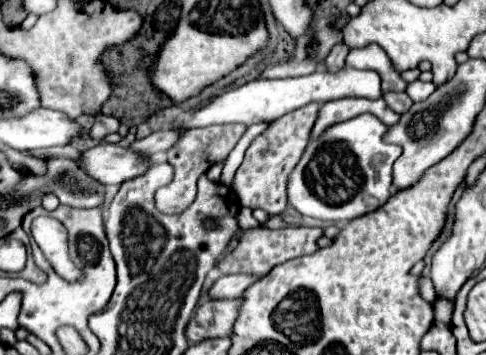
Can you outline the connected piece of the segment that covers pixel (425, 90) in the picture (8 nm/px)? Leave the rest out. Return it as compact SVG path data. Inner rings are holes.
M415 80L407 86L407 96L413 100L413 102L419 102L419 100L427 100L427 96L431 96L431 92L435 92L435 84L433 82L421 82L421 80Z

